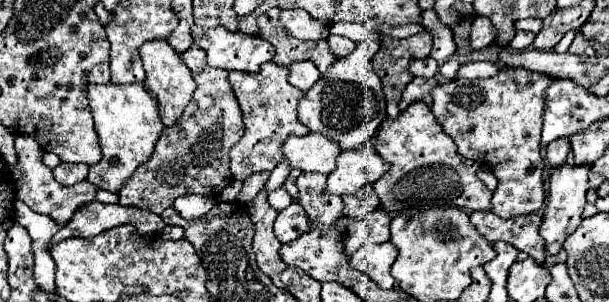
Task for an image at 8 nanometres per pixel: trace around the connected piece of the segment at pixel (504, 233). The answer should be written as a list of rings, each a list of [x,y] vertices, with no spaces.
[[[478,210],[470,216],[470,222],[480,230],[480,234],[488,242],[504,240],[512,244],[514,248],[526,252],[530,258],[534,258],[538,264],[544,264],[544,238],[540,236],[540,216],[538,214],[526,214],[520,218],[500,218],[492,212]]]

